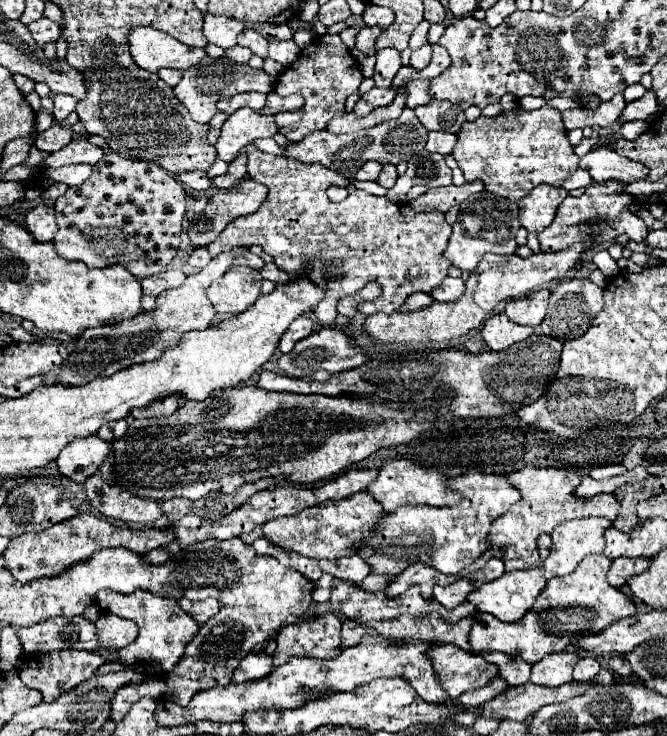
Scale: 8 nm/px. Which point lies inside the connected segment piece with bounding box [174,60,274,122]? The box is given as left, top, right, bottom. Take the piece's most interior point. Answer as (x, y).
(199, 90)

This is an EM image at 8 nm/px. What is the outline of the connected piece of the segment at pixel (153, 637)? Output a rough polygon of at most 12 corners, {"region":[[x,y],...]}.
{"region":[[102,590],[98,606],[136,622],[116,656],[170,672],[198,632],[176,600]]}

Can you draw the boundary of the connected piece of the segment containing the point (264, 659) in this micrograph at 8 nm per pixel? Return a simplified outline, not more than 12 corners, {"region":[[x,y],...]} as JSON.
{"region":[[264,652],[240,660],[232,682],[248,682],[272,670]]}

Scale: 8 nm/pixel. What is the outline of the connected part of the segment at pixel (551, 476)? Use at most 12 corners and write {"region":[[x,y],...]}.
{"region":[[534,468],[502,474],[522,498],[494,520],[488,558],[538,560],[536,536],[606,516],[614,494],[576,498],[580,476]]}

